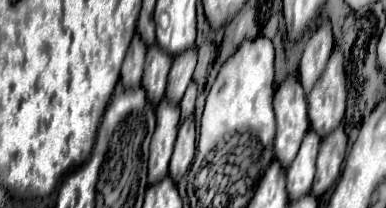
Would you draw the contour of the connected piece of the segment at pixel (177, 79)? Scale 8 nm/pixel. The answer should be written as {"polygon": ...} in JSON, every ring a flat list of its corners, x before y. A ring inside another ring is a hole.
{"polygon":[[190,49,190,53,182,53,182,57,174,57,174,65,170,69,170,81,166,87,166,99,174,105,178,105,184,97,186,87,192,81,192,73,196,67,196,49]]}

